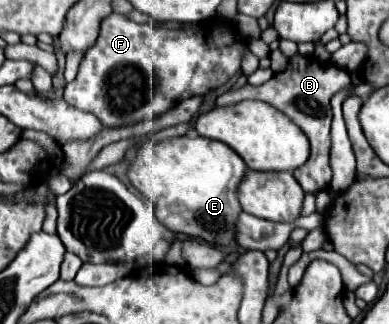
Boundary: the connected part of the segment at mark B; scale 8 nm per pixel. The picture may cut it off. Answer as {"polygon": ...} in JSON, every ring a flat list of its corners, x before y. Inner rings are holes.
{"polygon":[[297,54,295,58,289,60,287,70,275,74,269,82,265,82,261,86,245,84,239,90,229,90,217,98,217,106,233,106,243,100,261,100,261,102,271,104,273,108,277,108,285,116,289,116,309,136,309,142,311,142,311,156,299,170,295,170,295,178,305,192,317,194,319,190,323,190,331,182,331,166,329,166,331,104,329,104,329,100,339,90,347,88,349,84,351,84,351,76,343,68,337,68,335,64,329,64,327,68,323,68,315,58,311,60,311,58]]}

